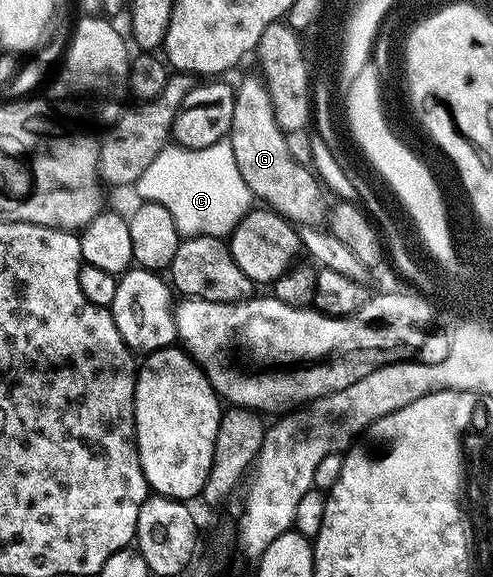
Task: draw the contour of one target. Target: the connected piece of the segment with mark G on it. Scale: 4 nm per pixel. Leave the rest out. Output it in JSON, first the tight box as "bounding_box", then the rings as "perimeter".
{"bounding_box":[227,77,327,228],"perimeter":[[[257,77],[245,79],[241,84],[236,84],[233,100],[235,113],[227,138],[235,153],[235,165],[239,165],[243,181],[247,181],[247,189],[251,189],[253,196],[260,202],[262,199],[265,202],[262,204],[268,210],[277,212],[290,223],[320,228],[327,219],[323,184],[309,167],[299,165],[299,161],[287,153],[285,131],[274,119],[265,84]]]}

